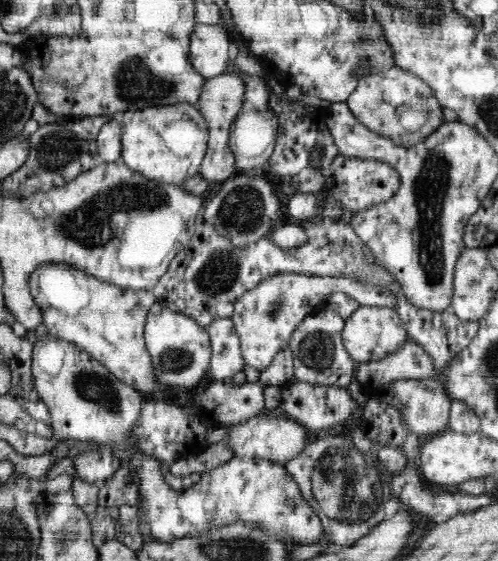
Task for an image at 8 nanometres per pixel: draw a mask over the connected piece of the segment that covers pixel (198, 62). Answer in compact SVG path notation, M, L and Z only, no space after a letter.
M197 23L192 35L189 35L189 60L204 79L225 73L230 49L229 34L221 26Z

